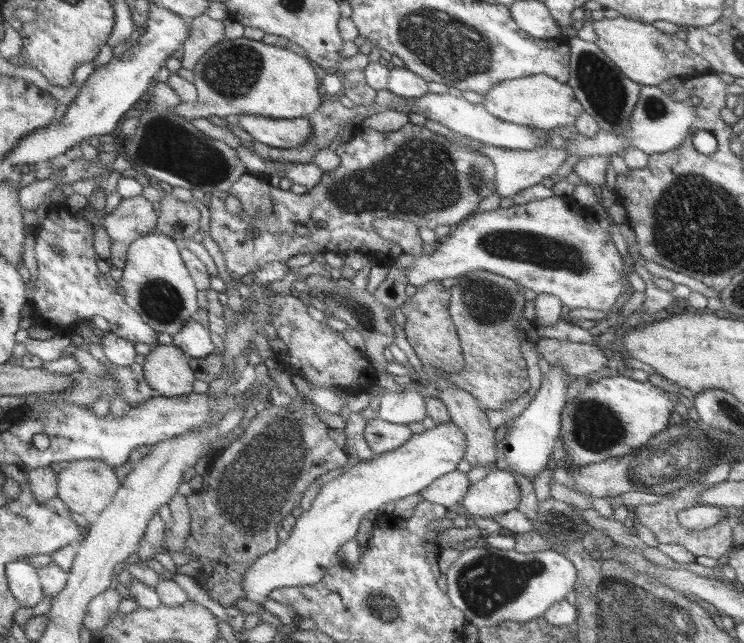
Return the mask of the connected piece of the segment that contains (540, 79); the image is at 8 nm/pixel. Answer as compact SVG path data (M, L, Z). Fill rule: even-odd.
M545 75L526 76L496 84L483 95L482 104L500 120L551 132L554 128L574 125L578 115L585 112L570 85Z

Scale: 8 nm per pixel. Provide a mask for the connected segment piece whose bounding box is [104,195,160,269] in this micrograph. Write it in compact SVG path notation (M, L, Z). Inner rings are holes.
M143 195L126 198L104 218L104 225L112 240L110 264L125 269L131 246L142 237L157 232L160 211Z

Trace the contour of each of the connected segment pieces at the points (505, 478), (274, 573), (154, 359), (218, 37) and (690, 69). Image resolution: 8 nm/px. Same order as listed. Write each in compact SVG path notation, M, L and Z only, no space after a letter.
M498 469L472 483L461 505L476 518L494 518L517 509L520 496L516 476Z
M451 421L436 425L432 430L412 434L410 441L390 453L376 454L372 460L346 467L346 472L330 480L308 511L296 518L288 540L249 566L245 576L246 600L262 605L277 588L316 584L325 576L326 569L335 563L338 550L356 538L360 520L380 506L422 493L438 478L453 472L466 449L464 434Z
M158 343L142 361L149 383L162 397L194 393L197 372L192 365L192 357L178 345Z
M208 14L195 18L189 39L184 44L184 54L180 56L183 68L193 72L209 50L226 38L227 28L223 20L216 20Z
M619 15L592 21L596 32L596 46L624 74L631 84L657 87L669 78L686 80L712 73L710 65L704 58L694 54L687 42L676 37L676 34L662 33L653 25Z

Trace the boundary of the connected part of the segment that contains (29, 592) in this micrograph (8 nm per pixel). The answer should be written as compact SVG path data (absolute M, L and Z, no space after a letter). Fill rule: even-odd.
M19 561L9 564L8 572L10 588L23 607L34 608L44 600L45 588L39 567Z

